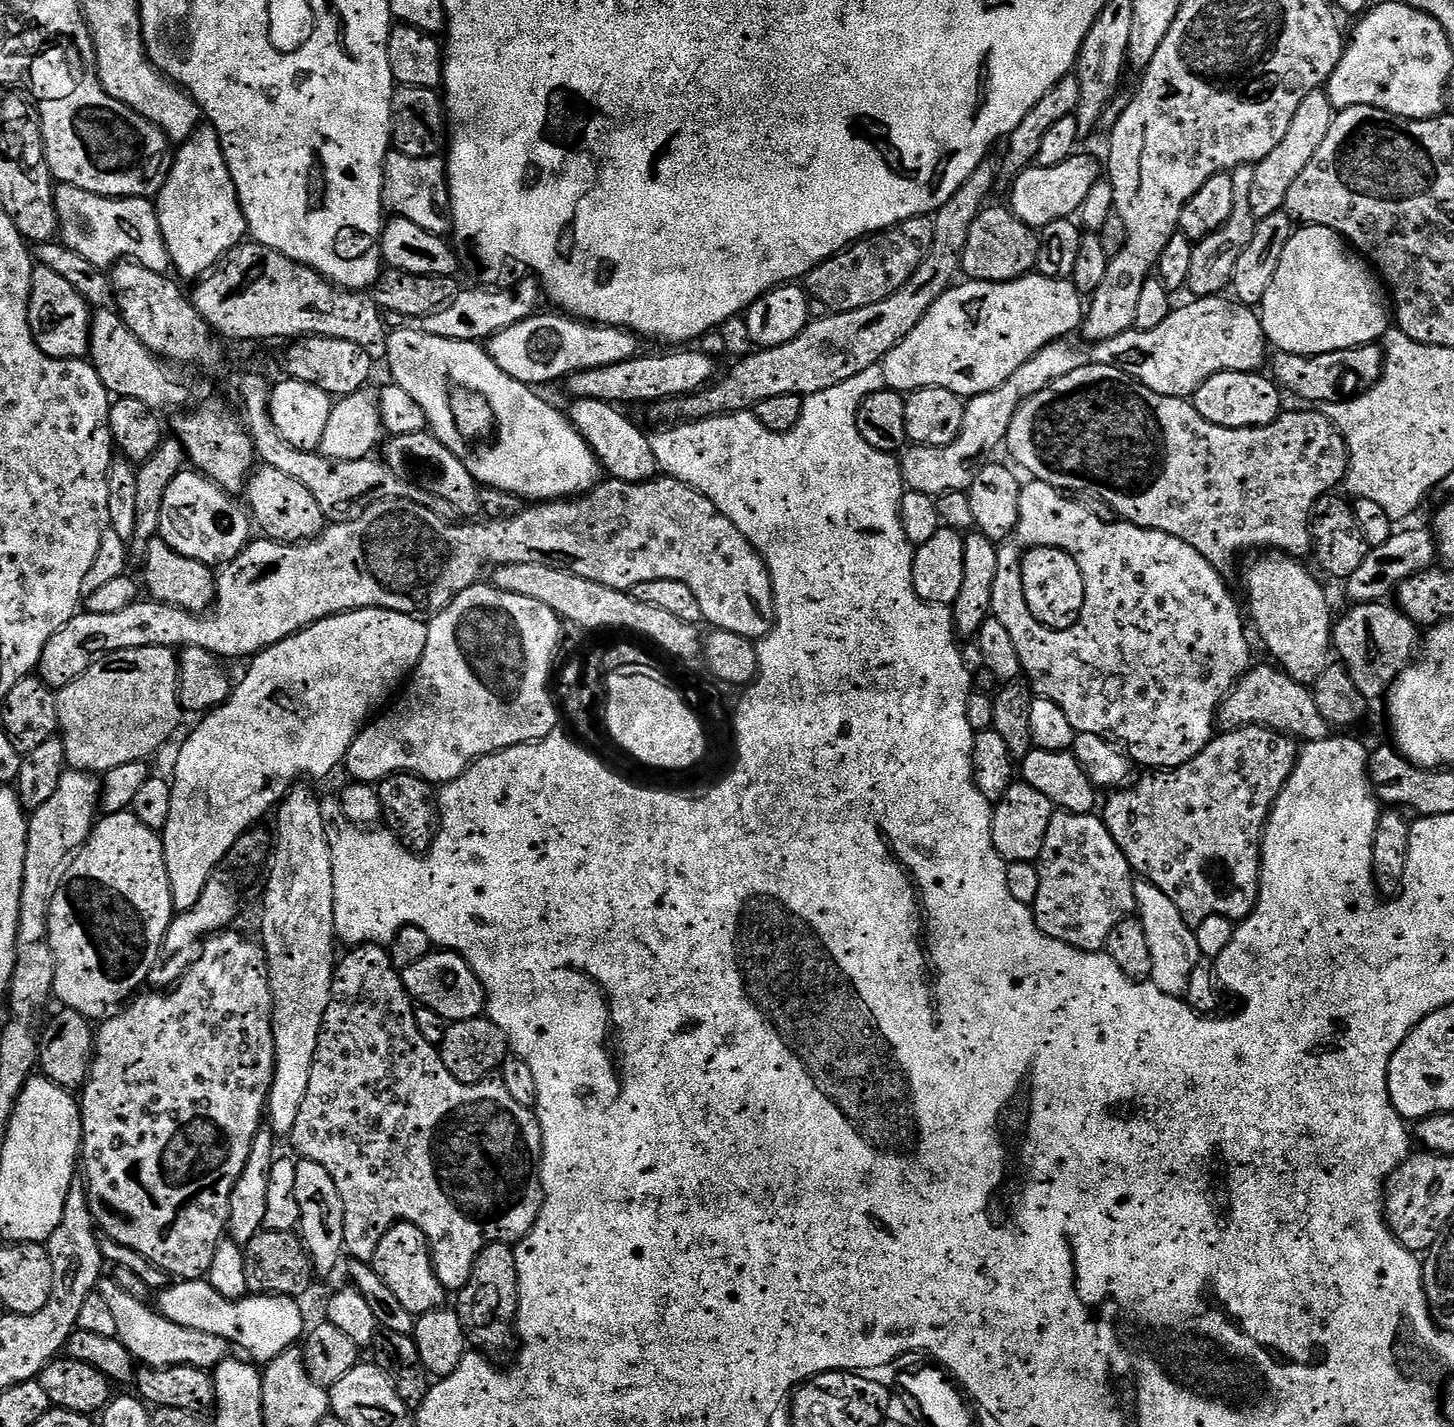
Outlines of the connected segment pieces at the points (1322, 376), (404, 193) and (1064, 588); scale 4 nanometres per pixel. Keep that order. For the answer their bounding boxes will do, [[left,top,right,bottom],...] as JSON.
[[1270,343,1384,406],[384,150,450,237],[1022,548,1086,628]]

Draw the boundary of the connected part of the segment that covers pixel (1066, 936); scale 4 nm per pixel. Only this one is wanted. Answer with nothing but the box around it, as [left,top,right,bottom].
[1034,811,1137,952]

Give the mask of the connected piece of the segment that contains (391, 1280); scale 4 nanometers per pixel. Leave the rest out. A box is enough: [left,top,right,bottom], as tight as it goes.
[371,1221,446,1317]

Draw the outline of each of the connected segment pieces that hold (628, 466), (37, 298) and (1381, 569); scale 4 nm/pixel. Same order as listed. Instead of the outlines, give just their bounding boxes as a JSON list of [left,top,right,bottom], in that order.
[[570,399,657,484],[28,267,92,360],[1346,528,1438,605]]

